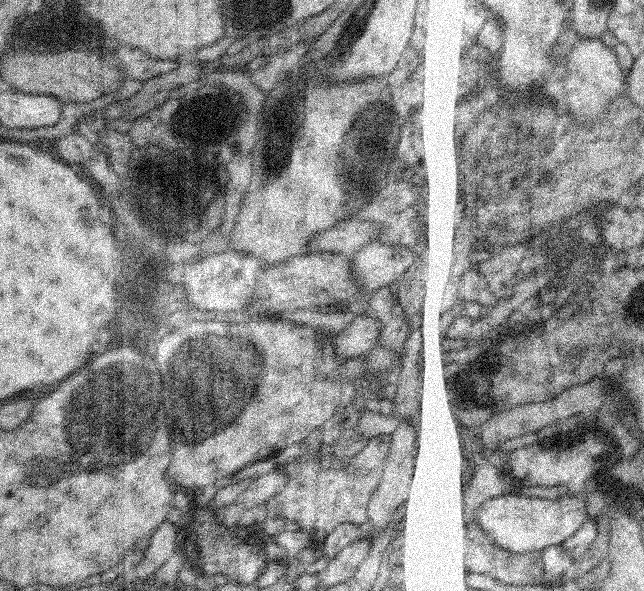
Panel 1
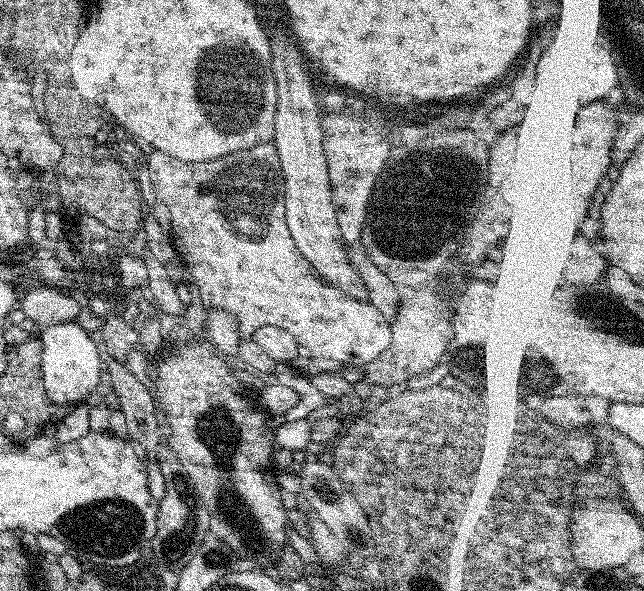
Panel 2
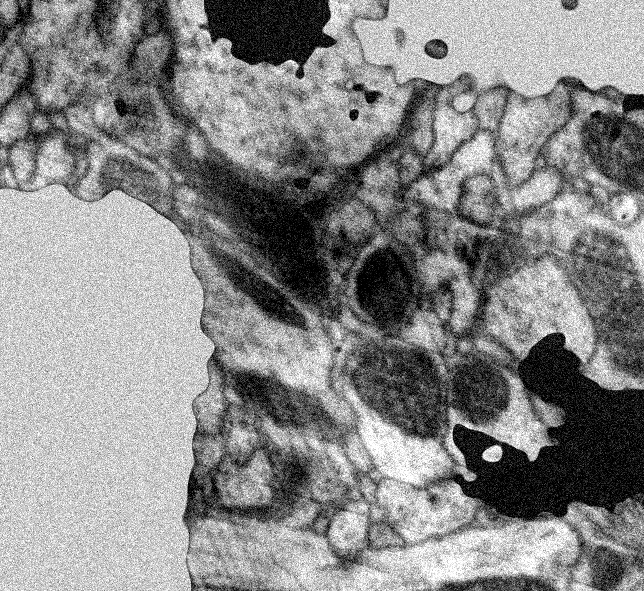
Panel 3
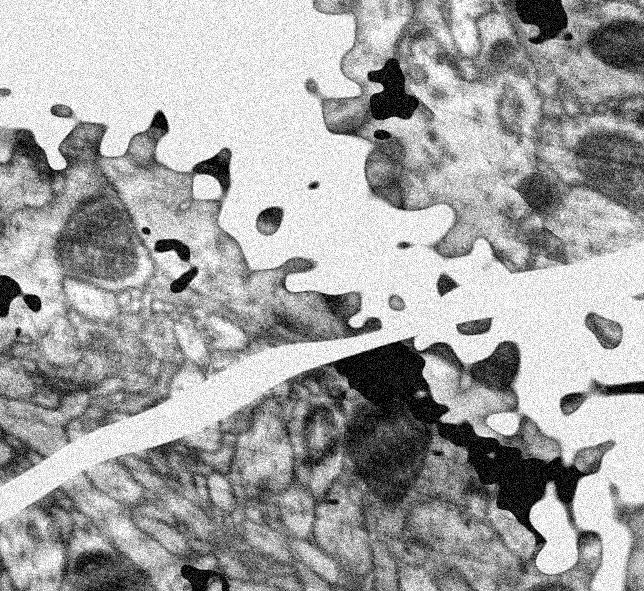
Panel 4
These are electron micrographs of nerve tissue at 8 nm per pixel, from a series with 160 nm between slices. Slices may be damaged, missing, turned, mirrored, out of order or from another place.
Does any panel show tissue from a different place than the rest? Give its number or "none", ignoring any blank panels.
none

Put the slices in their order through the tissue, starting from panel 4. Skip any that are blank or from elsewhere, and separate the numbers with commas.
4, 3, 1, 2

